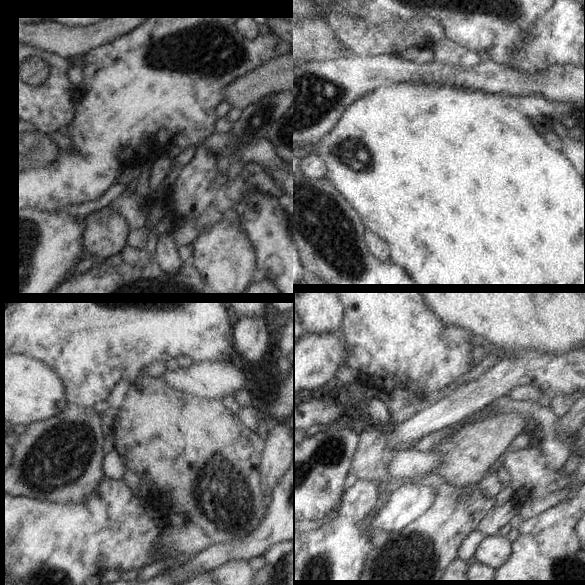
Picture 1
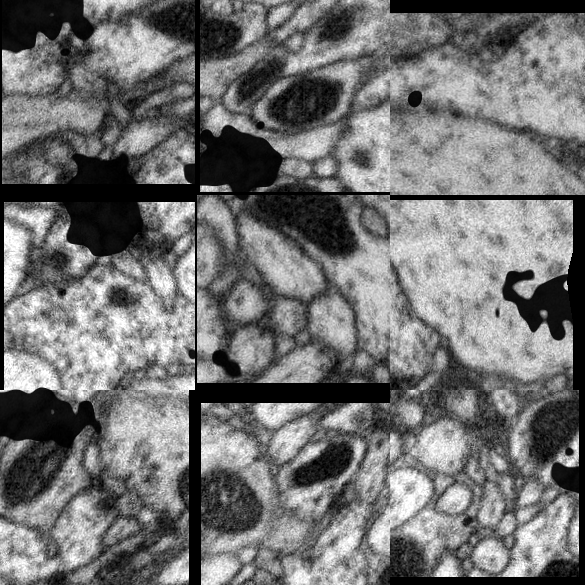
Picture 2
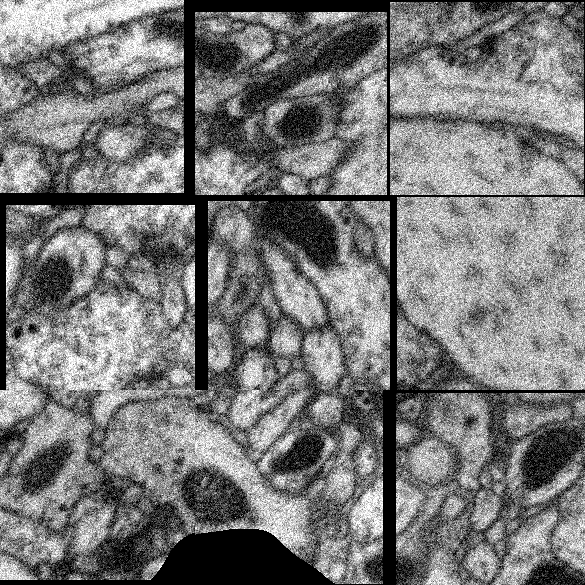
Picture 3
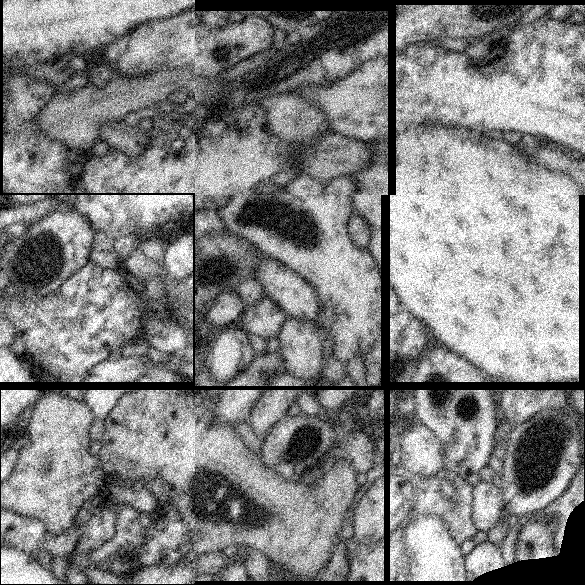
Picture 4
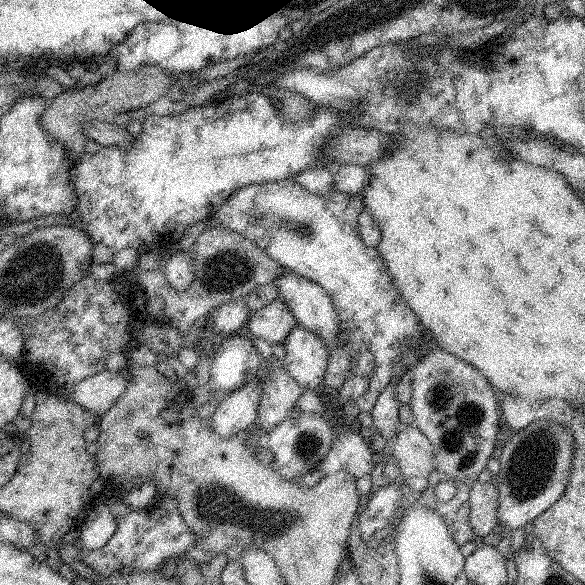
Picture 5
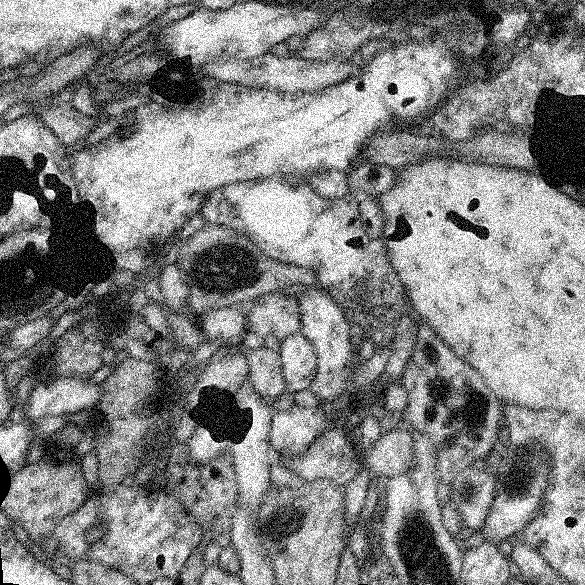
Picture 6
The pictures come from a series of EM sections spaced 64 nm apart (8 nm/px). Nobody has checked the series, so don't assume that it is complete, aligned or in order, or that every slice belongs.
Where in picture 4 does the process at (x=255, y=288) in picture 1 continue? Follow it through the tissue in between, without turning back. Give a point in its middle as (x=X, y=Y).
(x=226, y=310)

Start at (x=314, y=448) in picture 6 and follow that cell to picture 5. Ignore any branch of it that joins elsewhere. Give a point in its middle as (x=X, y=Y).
(x=350, y=452)

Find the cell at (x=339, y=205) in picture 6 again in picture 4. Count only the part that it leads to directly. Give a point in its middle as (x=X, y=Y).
(x=309, y=231)

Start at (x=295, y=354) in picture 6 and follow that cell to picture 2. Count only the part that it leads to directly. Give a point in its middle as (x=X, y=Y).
(x=332, y=318)

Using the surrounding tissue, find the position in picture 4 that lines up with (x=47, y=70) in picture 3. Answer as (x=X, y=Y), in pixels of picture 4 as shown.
(x=67, y=69)

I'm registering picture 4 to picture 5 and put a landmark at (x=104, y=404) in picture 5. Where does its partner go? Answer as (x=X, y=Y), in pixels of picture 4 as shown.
(x=104, y=403)

